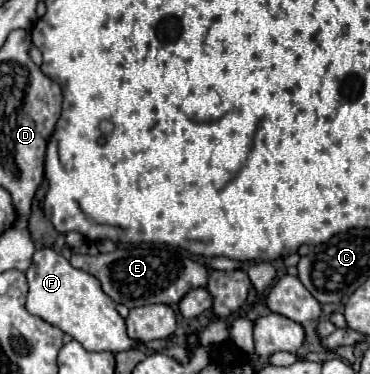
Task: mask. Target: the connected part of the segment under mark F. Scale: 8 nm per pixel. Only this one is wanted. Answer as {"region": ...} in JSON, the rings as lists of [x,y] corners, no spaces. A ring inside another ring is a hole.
{"region":[[[41,248],[35,252],[31,268],[27,270],[29,294],[27,310],[45,322],[61,328],[65,334],[81,342],[91,352],[123,352],[137,346],[125,332],[125,320],[115,310],[113,300],[99,288],[95,276],[73,268],[69,260],[57,254],[53,248]]]}

